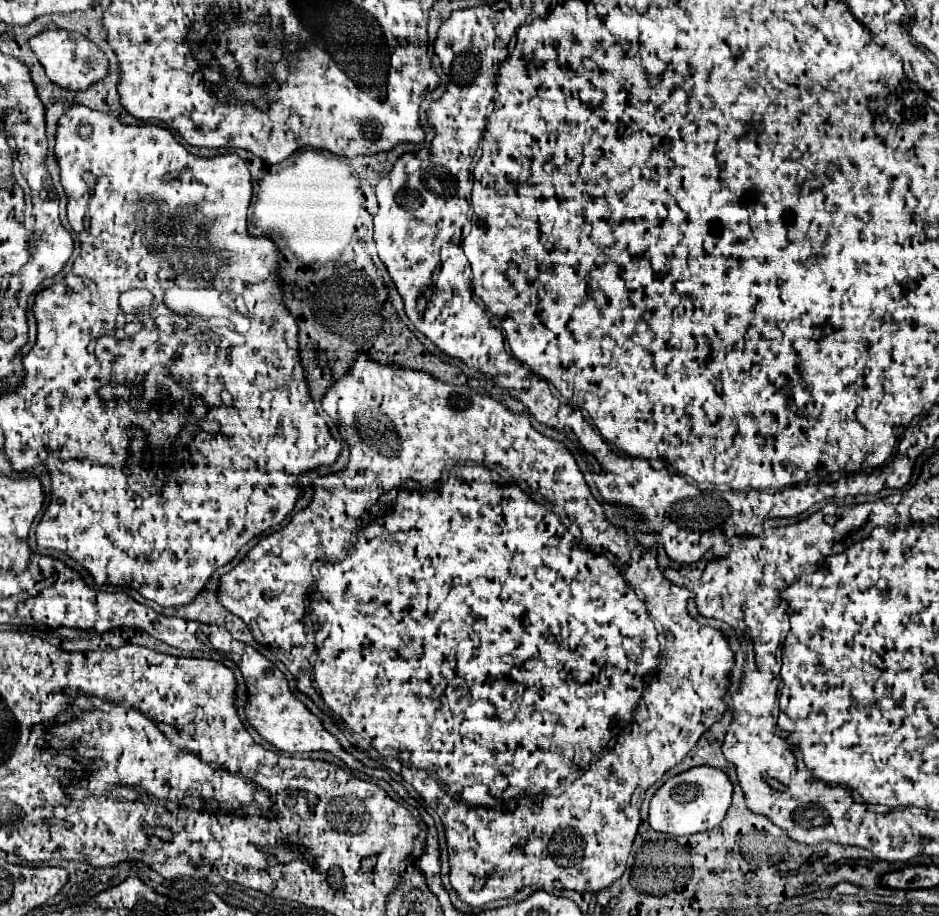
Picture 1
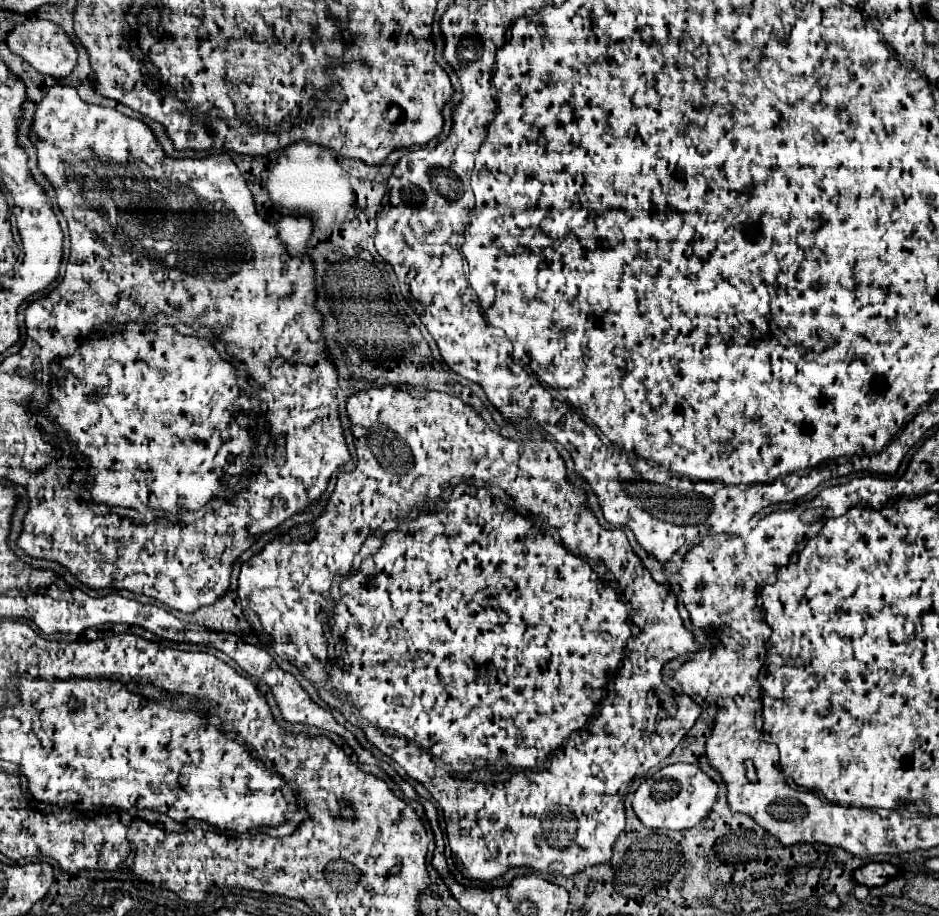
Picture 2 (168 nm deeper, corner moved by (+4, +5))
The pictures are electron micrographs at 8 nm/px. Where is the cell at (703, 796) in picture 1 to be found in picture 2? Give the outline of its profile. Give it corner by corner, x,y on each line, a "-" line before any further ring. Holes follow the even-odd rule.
671,764
651,774
635,792
633,810
637,818
649,828
671,828
685,830
705,820
717,802
719,786
699,766
693,764

